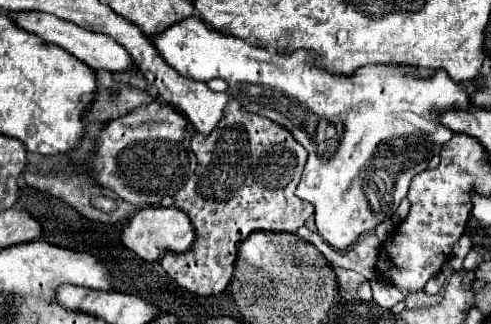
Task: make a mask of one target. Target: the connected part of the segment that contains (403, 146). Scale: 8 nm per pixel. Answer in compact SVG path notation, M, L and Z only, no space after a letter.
M196 16L168 26L168 30L150 36L150 40L164 62L180 74L198 82L208 82L212 78L226 80L230 98L238 100L248 112L266 116L294 134L294 138L308 150L308 162L296 188L296 196L314 206L318 234L336 250L350 248L362 234L392 218L398 204L406 198L412 178L426 170L430 162L428 158L436 156L452 138L452 130L444 128L438 116L450 108L470 106L468 92L452 82L444 70L438 70L428 80L420 80L414 78L416 68L411 66L384 68L382 65L368 65L356 70L352 76L342 76L316 66L312 56L304 50L292 54L270 54L264 48L250 46L242 38L206 28Z

